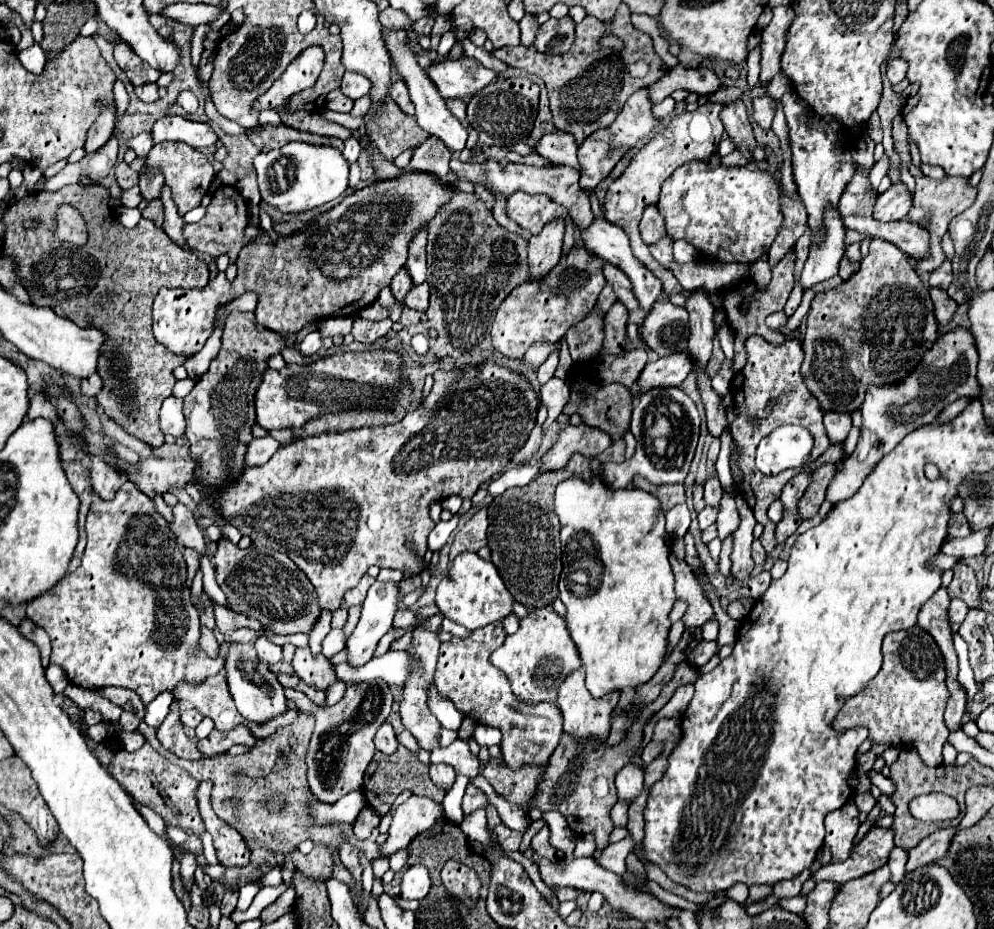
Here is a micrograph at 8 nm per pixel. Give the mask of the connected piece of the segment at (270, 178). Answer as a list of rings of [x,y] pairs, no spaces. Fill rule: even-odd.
[[[292,142],[284,148],[268,150],[252,160],[258,172],[258,186],[262,202],[280,210],[282,214],[302,214],[336,200],[348,188],[348,164],[340,150],[328,146],[310,146]]]

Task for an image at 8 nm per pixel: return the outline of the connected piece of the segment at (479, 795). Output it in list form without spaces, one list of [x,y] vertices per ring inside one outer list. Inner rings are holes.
[[[472,782],[466,786],[466,794],[464,794],[464,800],[462,800],[462,810],[464,814],[470,814],[474,812],[476,808],[486,808],[488,802],[486,802],[486,796],[480,788],[476,788]]]

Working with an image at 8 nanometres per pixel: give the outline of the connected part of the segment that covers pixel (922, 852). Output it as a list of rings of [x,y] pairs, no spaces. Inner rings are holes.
[[[944,828],[934,832],[932,836],[924,838],[916,848],[912,848],[908,854],[908,862],[906,862],[906,872],[916,870],[918,866],[936,862],[938,858],[942,858],[948,852],[948,840],[952,838],[952,832],[956,832],[956,828]]]

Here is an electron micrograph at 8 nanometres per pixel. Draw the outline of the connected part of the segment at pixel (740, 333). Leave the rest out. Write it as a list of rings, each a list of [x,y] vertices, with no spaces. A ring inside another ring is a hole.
[[[788,252],[788,256],[784,260],[780,260],[780,264],[776,264],[776,268],[772,270],[772,282],[768,286],[768,290],[760,290],[752,280],[746,280],[742,282],[742,286],[738,290],[730,290],[726,296],[724,296],[724,310],[726,310],[726,318],[728,318],[728,324],[730,328],[734,330],[736,334],[736,340],[734,340],[734,372],[740,372],[746,364],[746,358],[744,358],[744,344],[750,336],[762,336],[766,342],[770,344],[784,344],[788,338],[782,336],[780,332],[772,332],[770,328],[766,328],[764,320],[768,314],[772,312],[778,312],[778,310],[784,310],[784,304],[792,292],[792,286],[794,286],[794,252]]]

